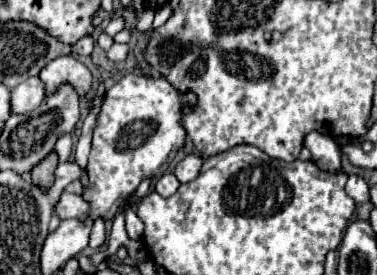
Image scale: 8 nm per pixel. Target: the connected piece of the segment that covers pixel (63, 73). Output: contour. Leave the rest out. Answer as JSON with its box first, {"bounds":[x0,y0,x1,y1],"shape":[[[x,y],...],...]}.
{"bounds":[39,56,91,96],"shape":[[[61,56],[61,58],[51,60],[41,70],[39,78],[45,82],[47,94],[55,92],[55,88],[59,88],[59,84],[63,82],[73,84],[79,96],[85,96],[91,88],[91,72],[87,70],[87,66],[77,62],[73,56]]]}

